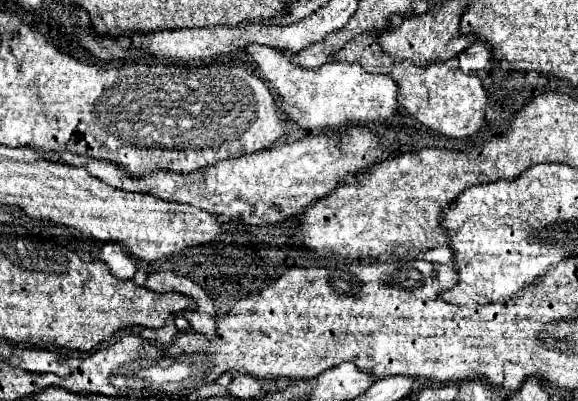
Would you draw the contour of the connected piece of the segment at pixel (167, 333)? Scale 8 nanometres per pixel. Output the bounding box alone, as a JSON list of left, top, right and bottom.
[134,320,178,340]

